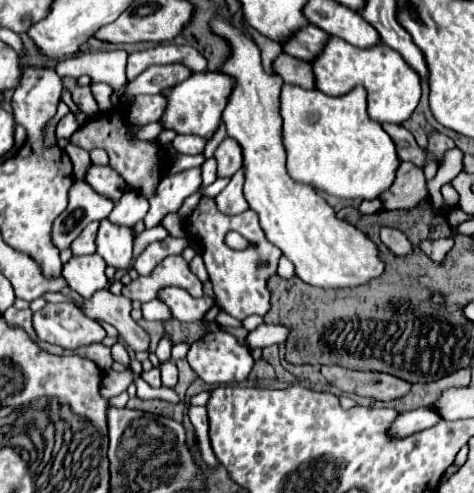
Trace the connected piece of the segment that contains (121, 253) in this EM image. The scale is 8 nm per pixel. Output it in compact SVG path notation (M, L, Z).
M103 218L97 232L97 254L109 266L127 268L131 262L135 232L129 226L113 224L109 218Z

